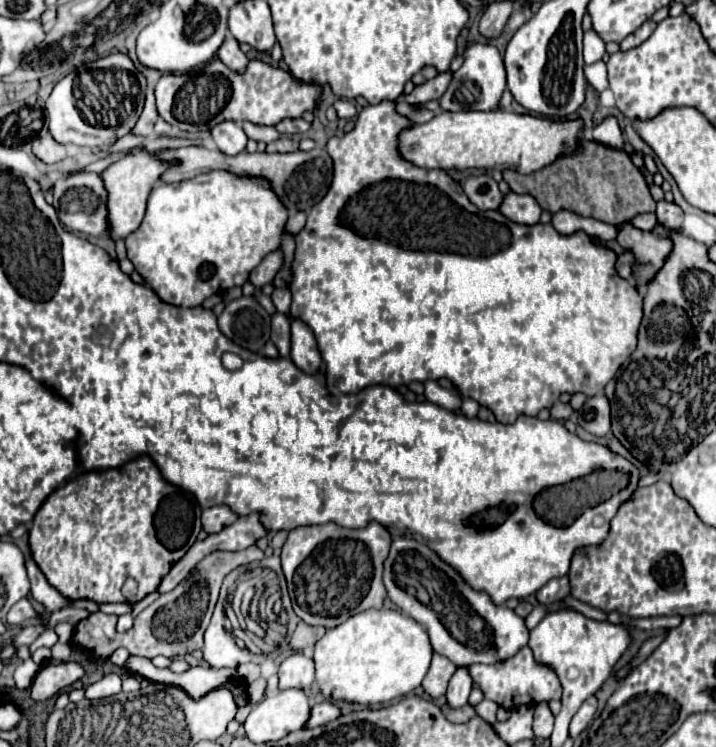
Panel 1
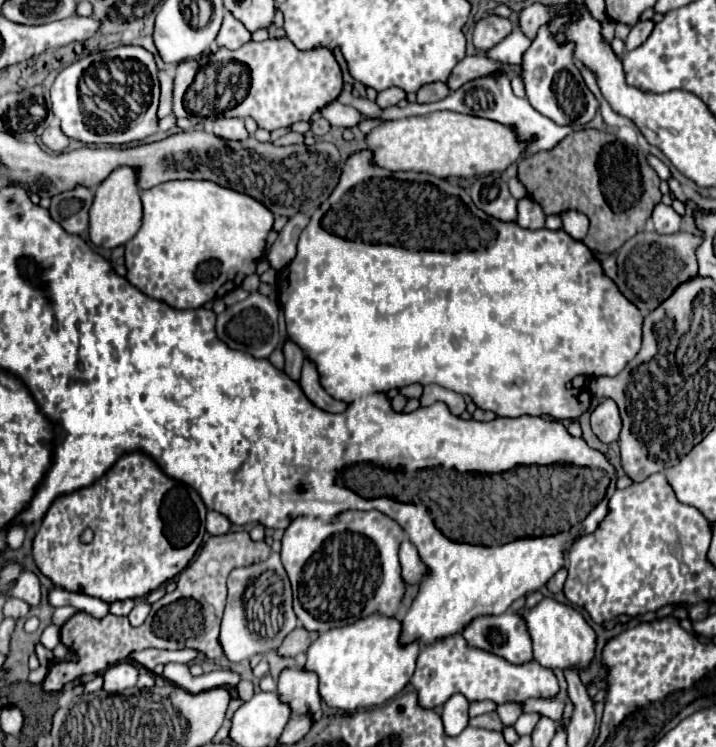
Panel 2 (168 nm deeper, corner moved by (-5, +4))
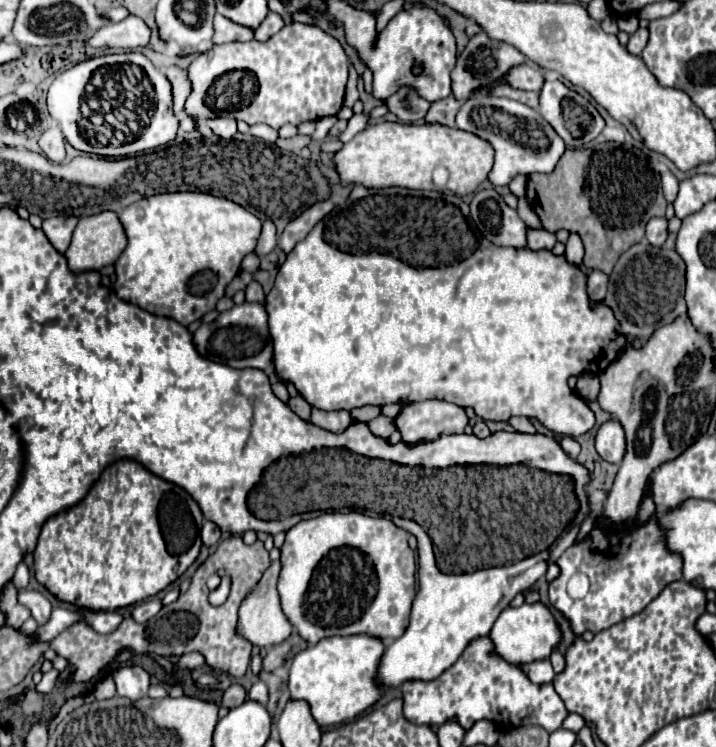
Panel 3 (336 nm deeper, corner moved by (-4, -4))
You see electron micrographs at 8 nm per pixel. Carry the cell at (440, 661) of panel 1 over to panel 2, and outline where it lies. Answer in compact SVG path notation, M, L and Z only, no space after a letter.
M461 634L443 638L421 648L411 684L417 692L421 708L429 710L443 706L453 694L463 694L469 702L493 700L495 704L523 704L527 698L555 698L561 690L553 670L541 668L541 664L537 664L535 660L521 666L509 664L501 656L493 656L491 652L481 652L479 648L469 646Z

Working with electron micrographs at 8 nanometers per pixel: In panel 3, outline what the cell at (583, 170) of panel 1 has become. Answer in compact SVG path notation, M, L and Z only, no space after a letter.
M602 142L594 150L568 148L554 172L528 176L526 200L548 232L560 228L578 232L586 248L584 266L606 274L612 272L622 252L644 238L648 220L664 216L666 212L658 172L654 172L644 158L612 142Z

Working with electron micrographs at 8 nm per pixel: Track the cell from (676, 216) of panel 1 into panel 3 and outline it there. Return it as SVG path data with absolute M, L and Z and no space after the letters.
M652 218L646 226L646 238L652 246L662 246L668 238L668 220L666 218Z

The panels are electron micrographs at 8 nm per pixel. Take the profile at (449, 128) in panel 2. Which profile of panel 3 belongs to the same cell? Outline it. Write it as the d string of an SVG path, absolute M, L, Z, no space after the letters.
M380 122L356 134L342 150L336 152L336 170L342 184L364 184L368 188L402 186L412 190L438 190L432 182L436 168L448 170L444 188L454 194L472 194L494 166L494 148L488 140L460 128L444 124L398 124Z

